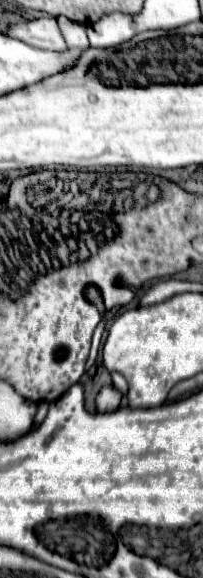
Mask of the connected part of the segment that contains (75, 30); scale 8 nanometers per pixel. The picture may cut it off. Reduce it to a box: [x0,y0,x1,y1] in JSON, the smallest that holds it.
[57,17,89,49]

